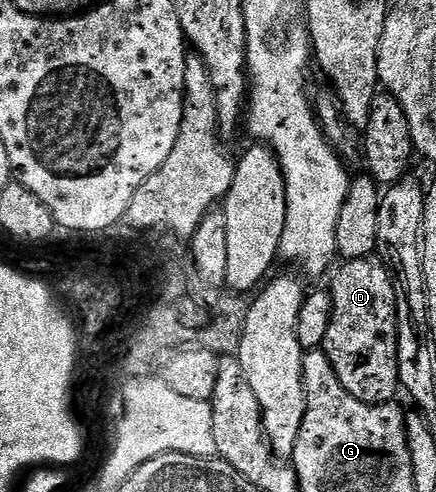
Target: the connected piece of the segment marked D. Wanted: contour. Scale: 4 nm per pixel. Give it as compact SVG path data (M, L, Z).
M376 257L367 259L350 259L336 268L337 276L333 279L331 294L333 312L331 325L327 325L324 351L335 369L335 377L351 397L364 403L392 403L398 398L399 369L397 368L397 302L395 289L387 269Z

